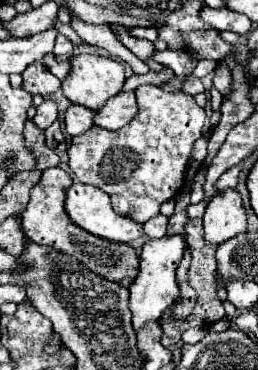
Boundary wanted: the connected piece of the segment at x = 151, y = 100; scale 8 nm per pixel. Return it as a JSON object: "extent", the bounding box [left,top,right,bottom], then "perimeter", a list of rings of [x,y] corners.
{"extent":[69,85,205,223],"perimeter":[[[143,85],[135,91],[139,99],[139,113],[135,115],[133,121],[129,121],[125,127],[117,131],[107,131],[107,129],[95,129],[91,127],[83,135],[77,135],[69,143],[69,167],[73,175],[81,183],[95,185],[103,189],[113,203],[113,209],[129,217],[137,223],[145,223],[147,219],[159,215],[161,203],[169,201],[185,183],[185,171],[191,155],[193,143],[203,135],[203,125],[205,125],[205,109],[201,109],[191,95],[185,95],[183,91],[179,93],[165,93],[159,87]]]}

